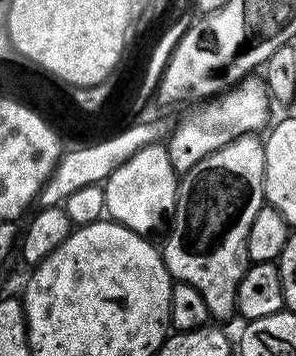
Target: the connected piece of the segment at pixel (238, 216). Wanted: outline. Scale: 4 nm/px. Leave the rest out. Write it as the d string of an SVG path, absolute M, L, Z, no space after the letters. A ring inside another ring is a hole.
M255 136L236 137L234 142L190 166L179 184L179 199L169 226L171 235L161 246L163 263L175 282L184 282L201 292L212 319L236 313L237 288L249 265L249 228L253 228L253 216L265 204L263 147L264 143Z

